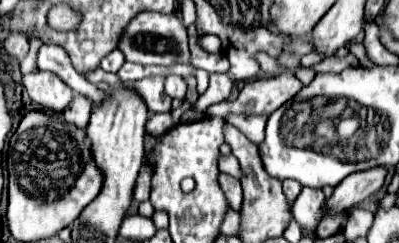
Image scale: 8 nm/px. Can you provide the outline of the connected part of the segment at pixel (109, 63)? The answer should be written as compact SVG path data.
M113 50L113 52L109 52L109 54L103 58L101 68L103 68L105 72L117 72L117 70L123 66L123 62L125 62L123 54L119 54L119 50Z

